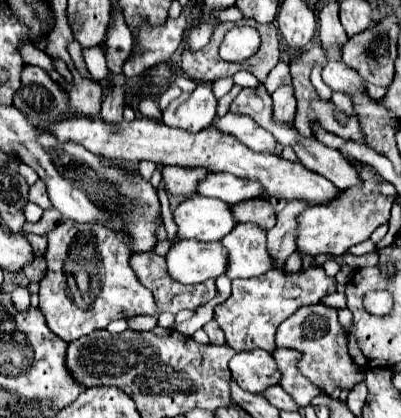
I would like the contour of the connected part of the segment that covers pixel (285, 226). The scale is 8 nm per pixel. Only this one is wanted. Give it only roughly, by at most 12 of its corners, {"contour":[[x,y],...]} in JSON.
{"contour":[[289,201],[267,231],[275,269],[295,251],[295,219],[303,201]]}

